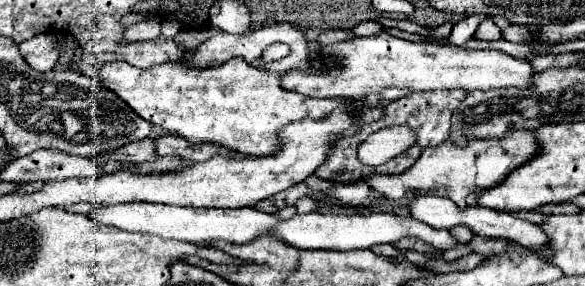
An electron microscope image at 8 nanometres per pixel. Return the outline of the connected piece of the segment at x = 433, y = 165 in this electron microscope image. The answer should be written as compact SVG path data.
M509 127L509 129L511 131L507 131L507 135L501 139L471 137L467 139L465 147L457 147L453 139L447 139L445 143L437 147L423 149L417 163L403 175L373 175L373 177L367 177L367 185L379 191L387 199L401 199L405 193L439 195L439 197L449 197L451 201L455 201L459 209L467 207L463 205L463 201L469 193L479 193L483 189L497 187L499 183L503 183L503 179L507 179L507 175L513 169L521 167L521 163L527 163L539 155L541 147L537 143L535 131L515 129L515 127Z

